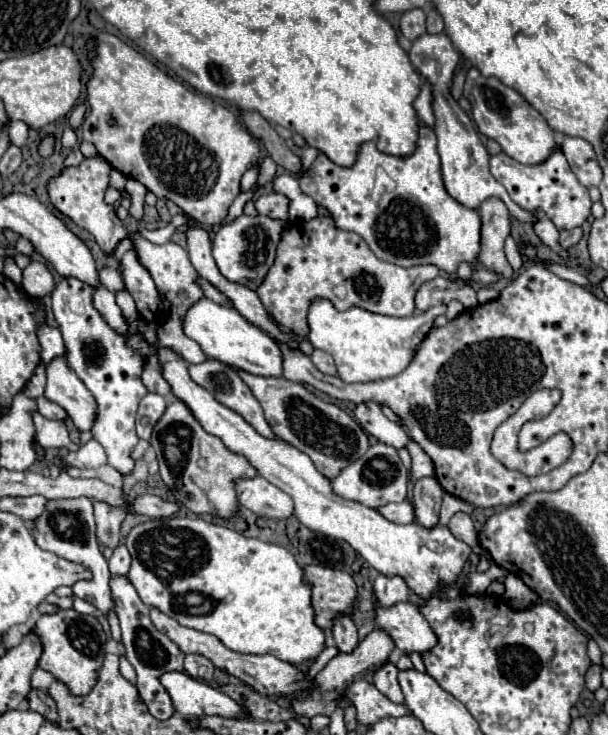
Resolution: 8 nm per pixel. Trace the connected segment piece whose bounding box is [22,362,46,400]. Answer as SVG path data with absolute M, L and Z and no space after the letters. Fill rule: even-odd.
M38 362L36 370L32 372L32 376L26 382L26 386L22 388L22 392L28 394L28 398L36 400L38 396L44 396L44 382L46 382L46 378L44 378L44 362Z

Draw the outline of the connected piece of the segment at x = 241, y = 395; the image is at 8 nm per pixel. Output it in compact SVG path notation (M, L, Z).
M206 360L200 364L188 364L188 372L190 378L206 388L220 404L238 412L246 422L250 422L260 436L276 438L264 420L258 400L252 396L250 388L234 368L218 360Z

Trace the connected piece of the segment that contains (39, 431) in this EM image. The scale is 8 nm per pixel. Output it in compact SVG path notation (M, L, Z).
M32 412L32 422L36 428L36 438L44 444L42 448L68 448L74 450L74 444L68 438L66 420L48 420L38 412Z

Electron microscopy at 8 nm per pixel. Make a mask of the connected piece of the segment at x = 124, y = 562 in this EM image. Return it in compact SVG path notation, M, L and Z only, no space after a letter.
M118 544L114 548L114 554L108 560L108 564L110 564L110 572L112 574L126 574L130 570L130 554L128 554L128 548L124 544Z

